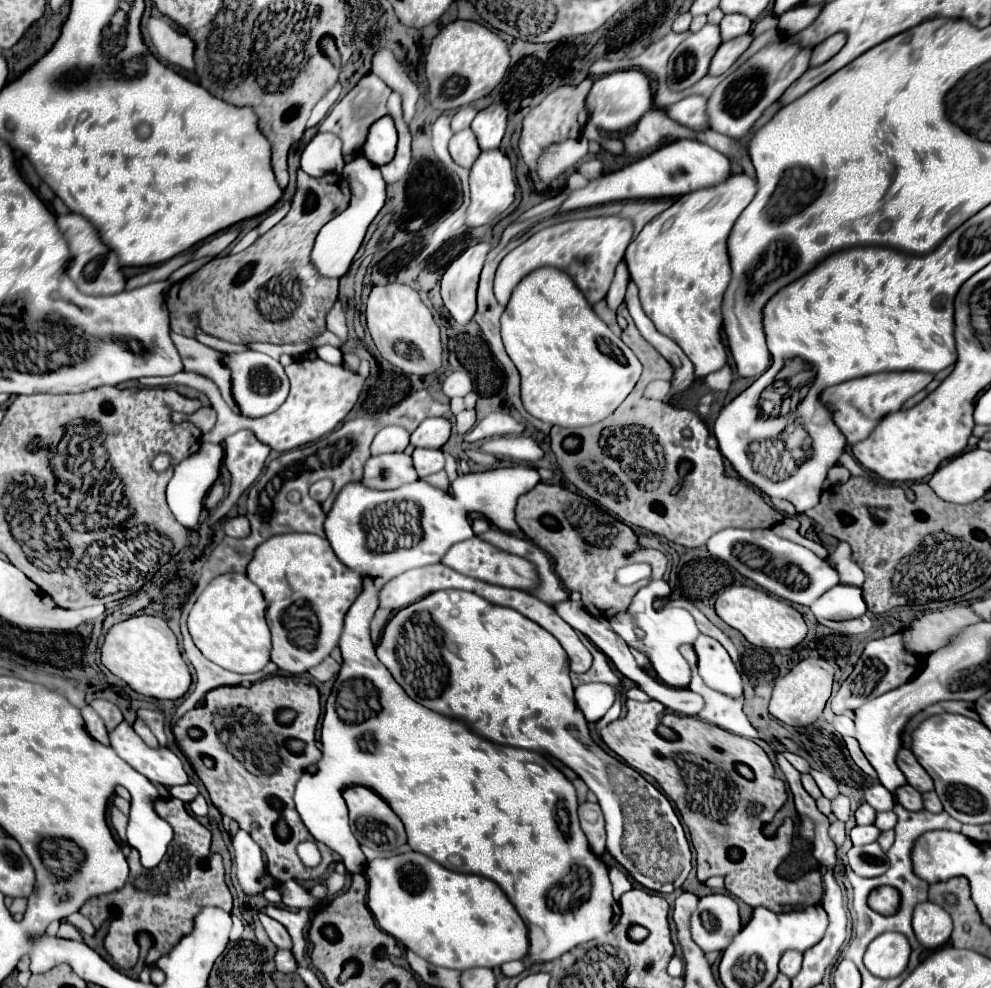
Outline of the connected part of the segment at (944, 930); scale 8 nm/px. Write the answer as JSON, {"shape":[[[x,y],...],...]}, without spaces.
{"shape":[[[925,901],[915,907],[913,929],[915,929],[915,935],[923,947],[939,949],[951,937],[953,919],[941,905]]]}

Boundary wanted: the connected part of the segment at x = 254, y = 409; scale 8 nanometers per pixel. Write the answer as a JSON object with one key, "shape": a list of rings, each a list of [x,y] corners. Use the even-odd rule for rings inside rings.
{"shape":[[[243,351],[243,353],[255,353],[255,355],[227,355],[227,363],[231,369],[231,379],[233,379],[233,399],[237,401],[241,413],[245,417],[265,417],[273,411],[277,411],[287,395],[289,395],[289,377],[285,375],[285,369],[279,361],[265,353],[257,351]]]}

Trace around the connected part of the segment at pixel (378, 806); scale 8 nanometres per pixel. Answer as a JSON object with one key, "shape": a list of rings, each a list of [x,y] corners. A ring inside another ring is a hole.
{"shape":[[[355,785],[355,787],[347,787],[343,791],[343,797],[345,797],[347,807],[349,807],[351,831],[361,845],[367,845],[375,851],[393,851],[393,849],[407,843],[407,835],[405,835],[405,827],[401,823],[401,819],[375,791],[361,787],[361,785]]]}

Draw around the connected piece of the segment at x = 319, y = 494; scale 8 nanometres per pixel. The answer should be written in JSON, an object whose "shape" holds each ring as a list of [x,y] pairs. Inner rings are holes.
{"shape":[[[321,479],[321,481],[317,481],[317,483],[311,485],[311,495],[313,495],[319,503],[323,503],[323,501],[329,497],[331,489],[333,489],[333,481],[331,481],[331,479]]]}

